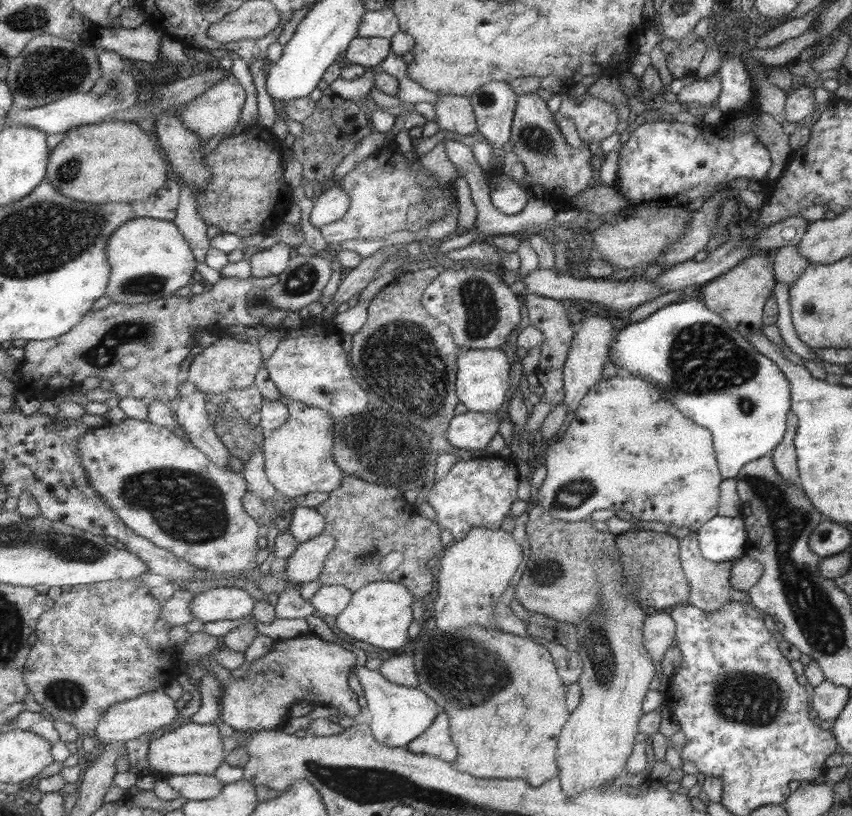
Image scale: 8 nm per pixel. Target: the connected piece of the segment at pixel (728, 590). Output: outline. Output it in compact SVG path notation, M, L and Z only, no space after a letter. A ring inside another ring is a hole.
M690 533L679 540L680 556L682 556L683 570L687 574L688 582L691 583L691 598L687 605L699 607L702 611L716 611L726 606L728 602L742 601L751 604L751 596L748 591L741 591L734 587L731 582L733 561L712 562L704 558L699 547L699 535Z

